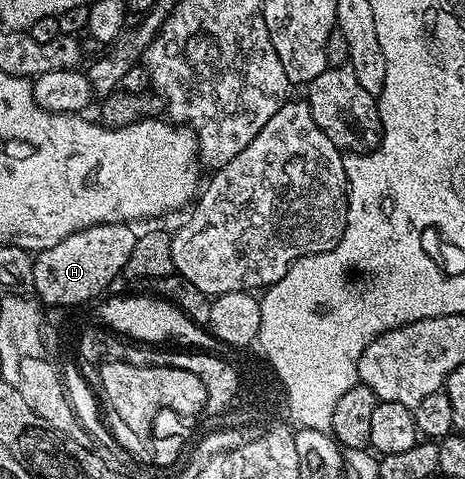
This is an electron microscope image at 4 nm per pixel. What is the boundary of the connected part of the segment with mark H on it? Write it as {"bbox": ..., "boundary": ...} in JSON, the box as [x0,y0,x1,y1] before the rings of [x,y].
{"bbox":[33,223,138,307],"boundary":[[[98,223],[94,227],[83,227],[82,230],[72,233],[68,237],[64,237],[64,241],[60,241],[48,249],[37,252],[36,258],[34,259],[35,287],[33,294],[37,296],[43,304],[47,305],[47,303],[55,303],[58,307],[70,307],[73,303],[86,303],[89,299],[94,298],[94,300],[97,300],[99,298],[97,295],[100,294],[101,291],[104,290],[105,287],[117,277],[117,275],[121,276],[123,272],[125,272],[128,257],[132,257],[132,245],[136,245],[136,241],[138,240],[138,235],[134,230],[135,228],[133,226],[124,223]]]}

